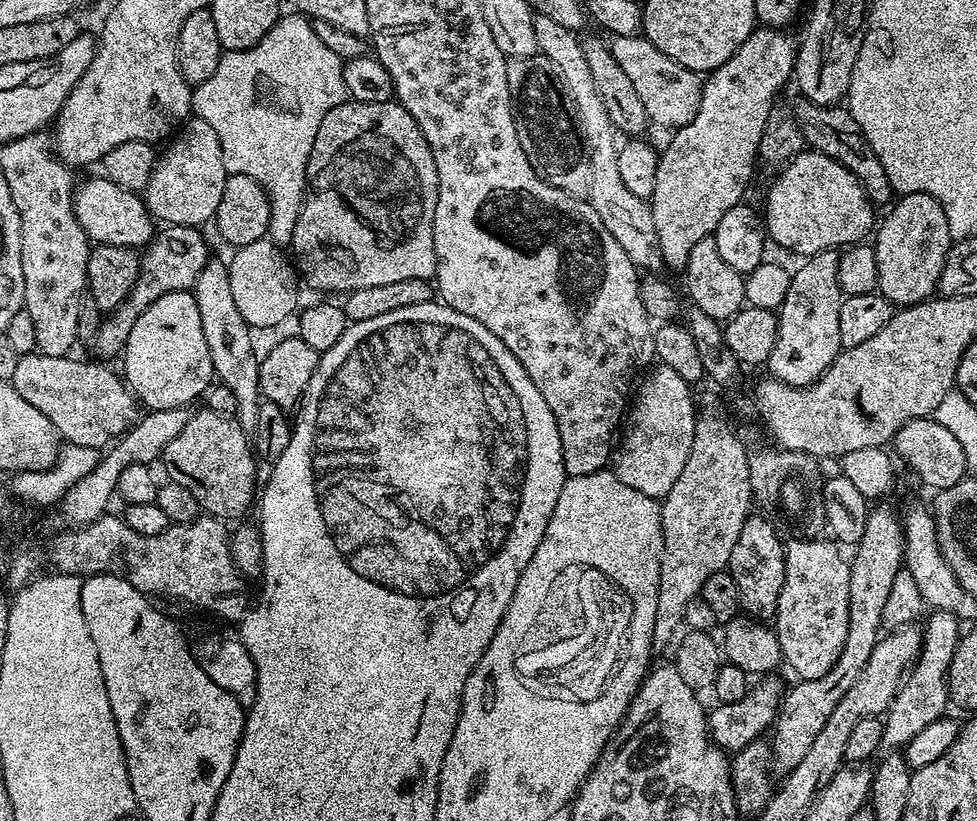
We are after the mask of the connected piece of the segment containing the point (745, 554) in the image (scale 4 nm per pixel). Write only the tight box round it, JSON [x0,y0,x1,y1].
[726,515,786,622]

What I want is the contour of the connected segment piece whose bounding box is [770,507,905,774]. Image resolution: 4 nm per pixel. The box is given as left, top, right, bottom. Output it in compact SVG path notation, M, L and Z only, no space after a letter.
M873 507L866 518L866 534L862 534L859 544L855 545L856 557L851 557L848 569L850 570L850 606L848 607L848 633L842 654L838 662L822 678L800 680L793 688L785 691L780 710L776 714L774 733L770 739L772 762L775 771L780 774L787 772L810 750L814 738L826 726L830 714L834 714L834 706L850 686L860 676L866 666L866 658L874 654L874 646L880 640L884 623L882 610L886 606L886 597L890 595L890 586L898 573L905 567L904 562L904 526L901 517L896 516L892 508Z

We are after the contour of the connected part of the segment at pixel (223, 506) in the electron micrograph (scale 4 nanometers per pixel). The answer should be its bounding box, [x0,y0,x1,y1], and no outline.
[162,407,258,522]

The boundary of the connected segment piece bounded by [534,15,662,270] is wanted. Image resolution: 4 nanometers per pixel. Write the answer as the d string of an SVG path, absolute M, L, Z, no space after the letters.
M546 15L536 16L534 34L537 51L547 57L555 66L557 77L572 105L572 114L577 126L584 151L590 162L590 190L587 200L594 206L595 213L601 218L602 224L617 239L618 244L626 251L627 257L644 270L656 270L661 267L660 248L657 247L657 232L651 205L637 195L631 194L619 173L618 136L610 122L610 114L598 95L590 66L587 65L585 50L581 37L566 26L547 18Z

